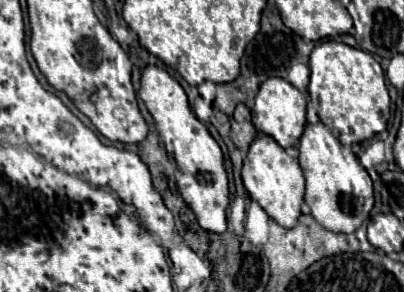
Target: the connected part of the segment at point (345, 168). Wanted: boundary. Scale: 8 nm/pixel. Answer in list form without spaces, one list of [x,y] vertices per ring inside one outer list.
[[[306,123],[298,143],[298,161],[306,177],[306,205],[312,217],[328,231],[354,233],[368,219],[374,205],[372,179],[350,147],[342,145],[324,123]]]

